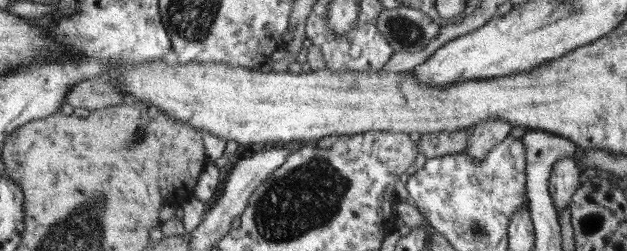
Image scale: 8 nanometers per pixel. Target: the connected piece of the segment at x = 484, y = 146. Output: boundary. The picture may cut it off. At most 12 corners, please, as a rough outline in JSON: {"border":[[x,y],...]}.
{"border":[[490,117],[478,123],[462,152],[484,161],[507,138],[510,123]]}

